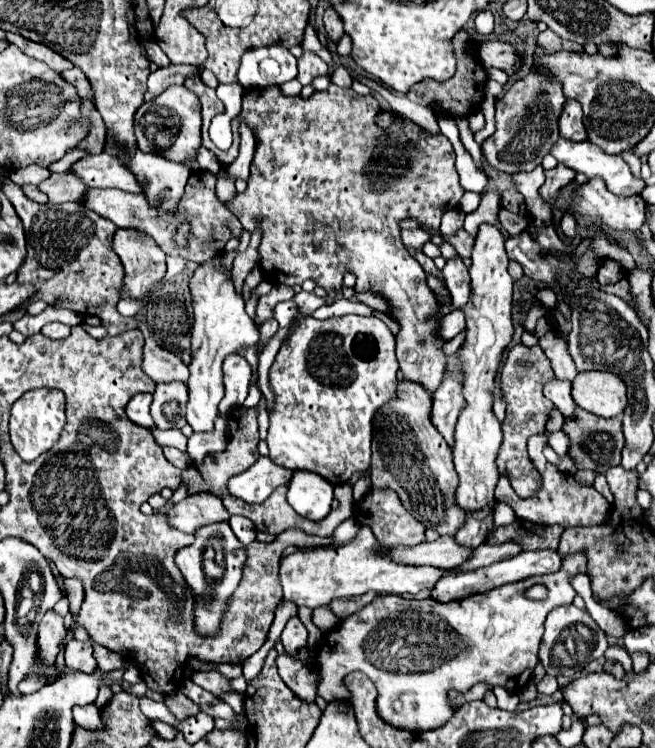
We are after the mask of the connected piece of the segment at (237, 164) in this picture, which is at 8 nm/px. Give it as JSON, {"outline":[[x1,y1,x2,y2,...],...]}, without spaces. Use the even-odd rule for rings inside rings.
{"outline":[[242,126,242,144,240,144,240,156,232,162,224,166,226,176,234,178,234,180,246,180,248,172,250,172,250,162,252,162,252,152,254,152,254,136,252,132]]}

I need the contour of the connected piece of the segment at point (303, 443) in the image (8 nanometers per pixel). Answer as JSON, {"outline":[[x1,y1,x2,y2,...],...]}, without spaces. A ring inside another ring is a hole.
{"outline":[[340,316,340,318,328,318,328,320,316,320,316,318,306,318,298,324,294,336,288,340,288,344,284,344,270,368,270,386,276,394,276,412,270,414,270,428,268,428,268,450,270,450,270,458,284,466,284,468,290,468,290,470,308,470,308,472,316,472,320,476,324,476,328,482,332,484,346,484,350,480,350,476,354,472,364,472,370,468,370,444,372,444,372,418,376,414,378,408,382,408,386,402,390,400,396,400,396,386,398,386,398,378,396,378,396,372,400,370,398,366,398,360,396,360,396,354,394,354,394,336,392,332,388,330,388,326,370,316,370,318,364,318,364,316]]}

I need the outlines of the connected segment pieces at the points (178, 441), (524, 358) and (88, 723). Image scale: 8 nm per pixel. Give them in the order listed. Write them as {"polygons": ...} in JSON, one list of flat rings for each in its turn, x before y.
{"polygons":[[[150,428,154,440,164,448,164,446,172,446,178,450,187,450,187,438,180,430,160,430,160,428]],[[524,344,510,348,506,362,502,366,502,372,500,372,500,394,502,394,502,400,506,402,506,420,502,424,504,440,502,440,496,462,498,462,500,472,508,472,512,488,522,498,530,498,542,488,542,476,528,456,526,442,532,434,546,430,546,422,548,422,554,406,544,398,542,388,546,382,550,382,554,378,556,376,554,376,552,364,550,364,548,356,544,354,544,350,540,350,538,344,532,348,528,348]],[[96,704,74,706,72,714,74,714,76,724,84,726,86,730,98,730,98,728,102,728,102,724,100,724,100,710,96,708]]]}

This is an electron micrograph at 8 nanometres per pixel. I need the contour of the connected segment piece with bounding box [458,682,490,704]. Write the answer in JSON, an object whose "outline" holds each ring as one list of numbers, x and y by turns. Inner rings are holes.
{"outline":[[482,682,482,684,474,684,474,686,472,686,472,688,466,692,466,694,462,694,462,696,458,698,458,704,470,702,470,700,482,700,488,688,490,688,490,686,488,686,486,682]]}

